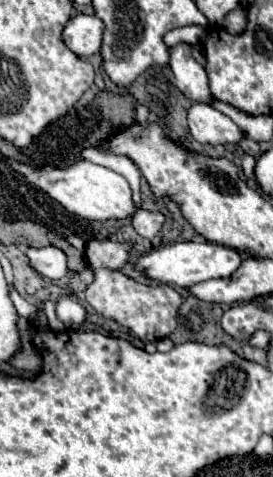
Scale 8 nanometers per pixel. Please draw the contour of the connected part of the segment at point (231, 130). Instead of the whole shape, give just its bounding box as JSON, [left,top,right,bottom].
[188,104,242,144]

